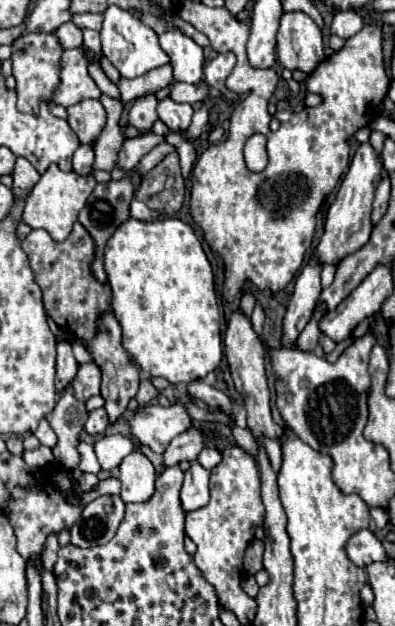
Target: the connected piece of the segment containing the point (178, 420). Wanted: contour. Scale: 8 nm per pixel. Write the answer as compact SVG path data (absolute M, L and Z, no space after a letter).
M180 403L170 407L162 405L144 405L134 411L128 419L130 435L140 443L148 445L156 453L164 453L168 443L184 433L190 425L190 417Z

